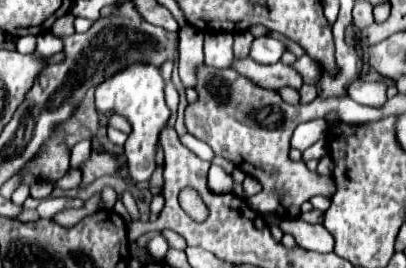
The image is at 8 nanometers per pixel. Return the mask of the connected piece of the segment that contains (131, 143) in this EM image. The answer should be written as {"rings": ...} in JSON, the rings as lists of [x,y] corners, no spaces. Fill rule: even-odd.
{"rings":[[[131,66],[119,74],[115,74],[113,78],[105,80],[103,84],[97,86],[95,90],[95,106],[99,112],[107,112],[107,110],[113,110],[115,114],[123,114],[123,116],[131,116],[135,112],[135,136],[129,136],[127,142],[125,142],[125,156],[127,156],[127,162],[129,162],[129,172],[131,172],[131,178],[135,182],[147,182],[151,178],[151,174],[155,172],[155,144],[157,144],[157,136],[161,132],[161,128],[165,126],[167,118],[169,118],[169,110],[167,110],[167,104],[165,104],[165,98],[163,98],[163,78],[161,78],[161,72],[159,68],[155,66]],[[115,82],[125,82],[127,86],[127,94],[121,96],[121,92],[117,94],[115,90],[107,90],[109,84],[115,84]],[[111,94],[117,96],[117,100],[111,100]]]}

